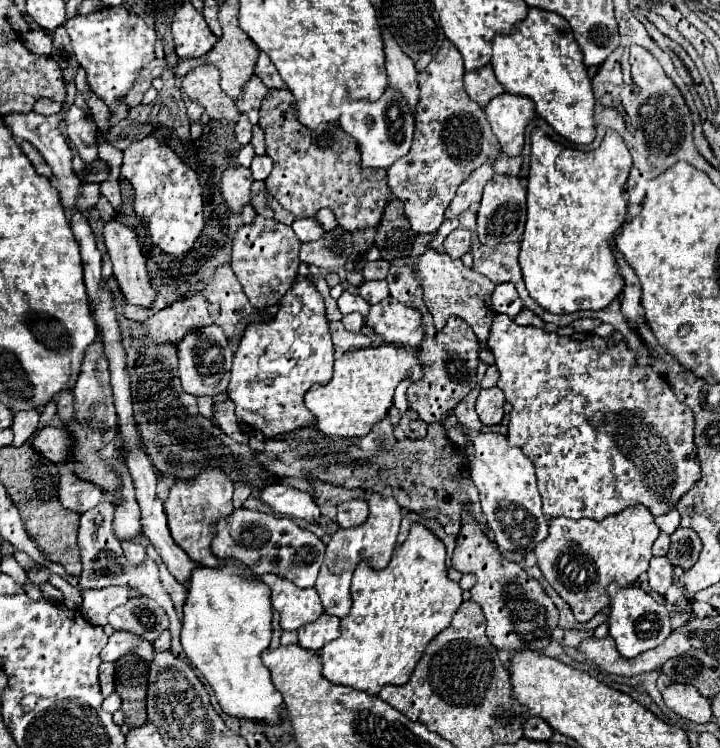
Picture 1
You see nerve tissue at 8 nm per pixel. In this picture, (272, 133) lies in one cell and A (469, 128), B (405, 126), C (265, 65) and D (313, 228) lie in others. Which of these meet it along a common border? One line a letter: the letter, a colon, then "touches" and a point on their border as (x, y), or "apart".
A: touches (387, 183)
B: touches (357, 149)
C: touches (276, 88)
D: touches (304, 217)

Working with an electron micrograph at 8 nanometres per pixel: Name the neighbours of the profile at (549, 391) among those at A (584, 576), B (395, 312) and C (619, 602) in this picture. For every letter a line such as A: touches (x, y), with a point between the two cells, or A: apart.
A: touches (606, 516)
B: apart
C: apart

